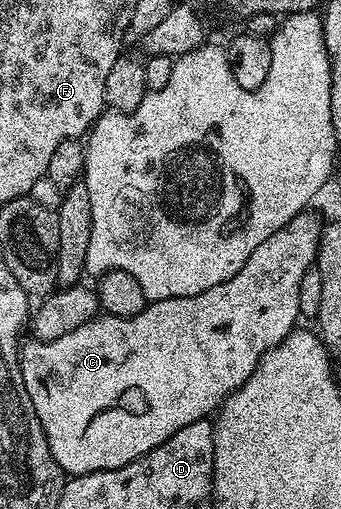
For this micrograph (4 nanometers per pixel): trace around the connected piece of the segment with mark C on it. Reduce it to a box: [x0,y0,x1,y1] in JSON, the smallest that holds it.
[19,212,324,475]

